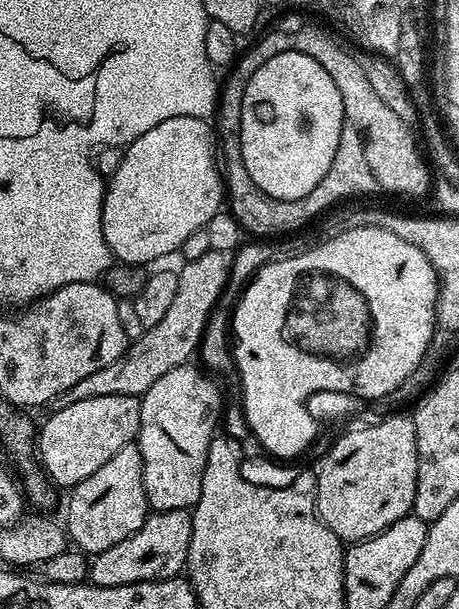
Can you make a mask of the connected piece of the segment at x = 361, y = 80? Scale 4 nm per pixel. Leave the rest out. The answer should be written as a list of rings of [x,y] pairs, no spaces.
[[[281,28],[278,32],[273,31],[266,31],[258,44],[250,43],[238,55],[237,63],[228,69],[227,76],[233,80],[251,82],[251,74],[255,74],[255,70],[259,70],[259,66],[263,66],[267,58],[275,58],[275,54],[298,52],[307,54],[307,58],[315,58],[315,62],[319,62],[319,66],[323,66],[323,70],[331,74],[331,82],[339,86],[348,123],[360,129],[364,136],[367,165],[377,179],[378,187],[409,196],[421,196],[428,188],[430,191],[431,168],[419,147],[418,137],[413,137],[412,130],[404,124],[406,121],[403,116],[395,113],[383,98],[379,98],[368,81],[367,74],[364,73],[362,61],[358,57],[353,57],[351,53],[344,52],[321,28],[293,28],[290,32]]]

